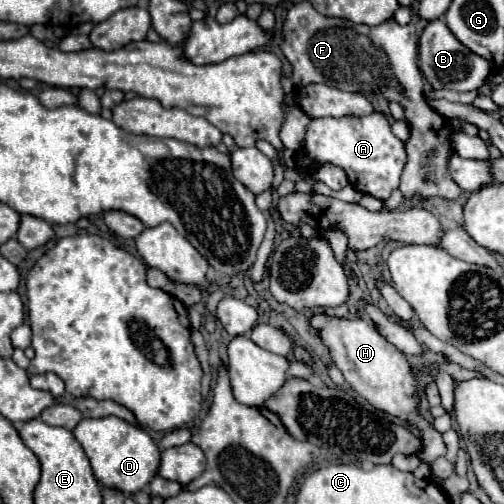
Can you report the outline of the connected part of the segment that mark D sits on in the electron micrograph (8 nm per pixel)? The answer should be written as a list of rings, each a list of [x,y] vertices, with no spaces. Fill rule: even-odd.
[[[83,418],[73,430],[73,434],[81,444],[85,456],[89,458],[97,480],[107,488],[117,488],[125,494],[135,494],[143,490],[159,470],[159,446],[143,428],[127,424],[121,418]]]

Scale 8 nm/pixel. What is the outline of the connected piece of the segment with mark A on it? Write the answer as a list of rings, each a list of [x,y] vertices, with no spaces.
[[[381,112],[369,116],[343,116],[343,118],[315,118],[311,120],[305,136],[303,152],[297,154],[297,168],[303,174],[313,174],[319,164],[335,164],[345,170],[351,186],[363,194],[387,200],[399,186],[399,176],[405,166],[405,144],[393,136],[387,118]]]

